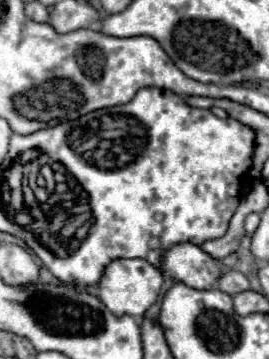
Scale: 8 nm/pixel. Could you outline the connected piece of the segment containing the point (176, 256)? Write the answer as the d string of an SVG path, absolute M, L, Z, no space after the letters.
M177 244L163 256L163 272L197 290L211 290L223 274L221 264L195 244Z

